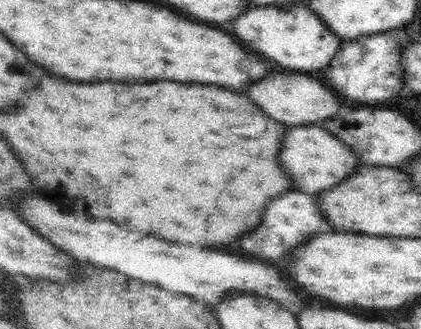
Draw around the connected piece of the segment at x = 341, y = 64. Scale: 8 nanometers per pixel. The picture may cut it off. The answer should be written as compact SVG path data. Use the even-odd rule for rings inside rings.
M375 34L360 37L357 40L345 42L338 52L333 55L331 63L325 67L325 79L328 87L341 100L351 103L369 103L369 105L383 105L391 95L396 96L403 87L403 68L401 68L401 48L399 41L385 34Z

